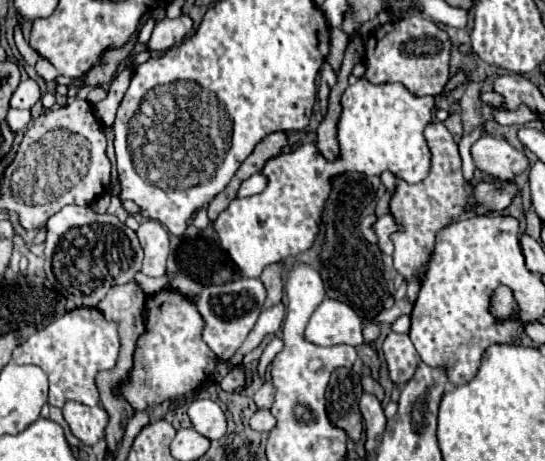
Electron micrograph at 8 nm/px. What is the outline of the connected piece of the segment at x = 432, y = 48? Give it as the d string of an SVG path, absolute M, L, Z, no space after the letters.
M409 16L393 20L377 28L365 44L365 74L371 84L401 82L415 96L437 96L449 80L451 42L437 24L423 16Z

